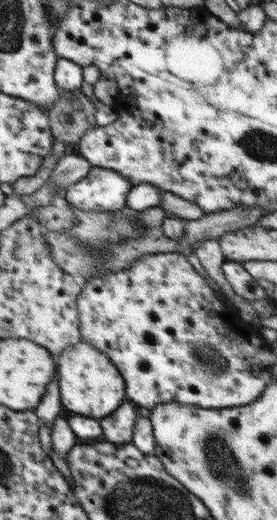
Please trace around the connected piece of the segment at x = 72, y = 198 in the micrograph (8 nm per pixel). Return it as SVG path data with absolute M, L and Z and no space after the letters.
M91 167L83 178L67 186L63 198L82 212L105 213L124 208L131 187L127 177L119 172Z

